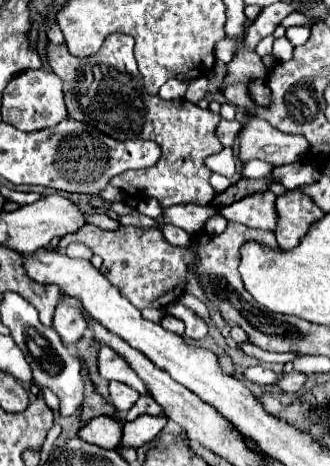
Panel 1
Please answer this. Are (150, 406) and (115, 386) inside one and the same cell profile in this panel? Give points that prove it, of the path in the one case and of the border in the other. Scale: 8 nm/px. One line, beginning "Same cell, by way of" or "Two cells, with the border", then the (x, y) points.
Two cells, with the border (123, 420), (125, 416), (128, 414), (128, 411), (134, 406), (134, 403), (138, 401), (138, 399), (141, 396)

